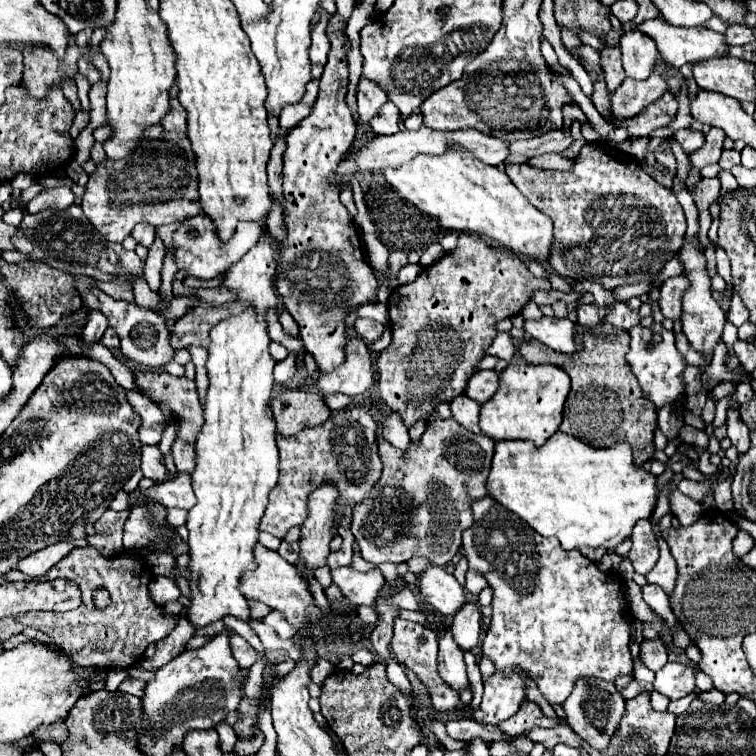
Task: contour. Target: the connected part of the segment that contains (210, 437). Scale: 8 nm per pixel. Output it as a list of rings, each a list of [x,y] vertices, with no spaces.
[[[266,230],[262,240],[250,252],[246,252],[230,270],[226,270],[220,288],[232,290],[236,302],[248,304],[248,308],[238,316],[228,316],[220,320],[210,330],[208,346],[208,392],[204,400],[204,426],[196,438],[196,468],[192,472],[192,486],[196,494],[196,506],[188,512],[186,528],[190,532],[190,570],[192,570],[192,606],[186,610],[190,622],[196,628],[202,628],[210,622],[222,620],[226,614],[232,614],[240,620],[250,618],[250,608],[242,592],[238,590],[238,580],[244,570],[254,568],[252,548],[258,542],[258,522],[268,504],[268,492],[278,482],[278,448],[276,448],[276,422],[270,412],[270,396],[274,388],[272,370],[276,360],[270,356],[270,336],[266,316],[272,310],[280,310],[280,296],[276,292],[276,274],[278,274],[278,256],[280,248]]]

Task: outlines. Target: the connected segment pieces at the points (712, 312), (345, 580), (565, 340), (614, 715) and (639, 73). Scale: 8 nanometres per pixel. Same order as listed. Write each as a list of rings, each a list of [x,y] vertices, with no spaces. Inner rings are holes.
[[[684,242],[684,248],[680,250],[682,254],[682,262],[684,262],[684,272],[690,278],[690,288],[684,294],[682,300],[682,330],[690,342],[690,346],[700,352],[700,354],[714,354],[714,348],[718,346],[718,342],[722,340],[722,330],[724,330],[724,322],[726,322],[726,314],[724,310],[718,306],[718,302],[712,298],[712,290],[710,290],[710,278],[706,274],[706,258],[702,256],[700,244],[698,242]]]
[[[342,566],[342,568],[334,568],[330,574],[332,574],[332,582],[344,592],[344,596],[350,600],[354,608],[360,608],[360,606],[374,608],[376,596],[386,584],[378,568],[370,572],[358,572],[352,566]]]
[[[542,318],[538,322],[524,322],[524,330],[538,342],[550,346],[552,350],[574,354],[576,348],[576,324],[568,318]]]
[[[580,680],[576,682],[570,698],[564,704],[566,716],[568,716],[568,724],[574,728],[574,732],[588,742],[594,750],[602,752],[608,748],[612,734],[616,732],[624,712],[626,712],[626,702],[620,696],[620,692],[616,690],[616,686],[612,682],[604,682],[604,680]]]
[[[630,30],[622,34],[620,50],[622,50],[622,64],[626,76],[634,80],[646,80],[652,74],[654,62],[660,60],[654,40],[650,40],[650,36],[638,30]]]

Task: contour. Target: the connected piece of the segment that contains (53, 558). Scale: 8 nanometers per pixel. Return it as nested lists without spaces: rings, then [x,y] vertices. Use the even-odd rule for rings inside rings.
[[[58,542],[58,544],[46,546],[46,548],[38,550],[36,554],[30,554],[24,560],[20,560],[18,562],[18,570],[22,570],[24,574],[28,574],[32,578],[40,578],[56,562],[60,562],[62,558],[66,558],[72,550],[74,550],[74,544],[70,544],[70,542]]]

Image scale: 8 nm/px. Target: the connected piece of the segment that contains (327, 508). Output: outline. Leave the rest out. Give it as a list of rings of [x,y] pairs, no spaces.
[[[330,484],[318,488],[310,494],[310,510],[306,524],[302,526],[300,538],[300,556],[294,564],[298,574],[310,582],[314,570],[324,568],[330,556],[330,540],[332,540],[332,524],[334,524],[334,504],[336,504],[336,488]]]

